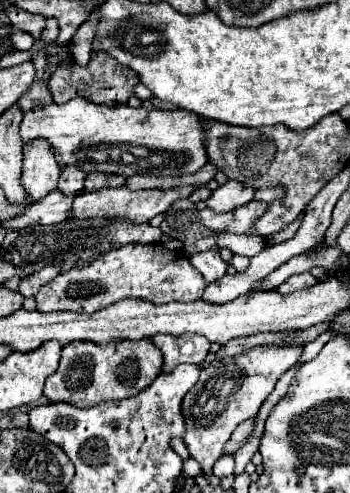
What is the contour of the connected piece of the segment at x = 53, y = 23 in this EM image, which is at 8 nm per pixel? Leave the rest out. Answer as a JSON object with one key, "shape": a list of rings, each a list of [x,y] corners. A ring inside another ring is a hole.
{"shape":[[[47,18],[47,26],[45,26],[43,34],[41,34],[41,40],[43,40],[43,42],[49,42],[49,44],[53,44],[53,42],[57,40],[57,34],[59,34],[57,20],[55,20],[55,18]]]}

